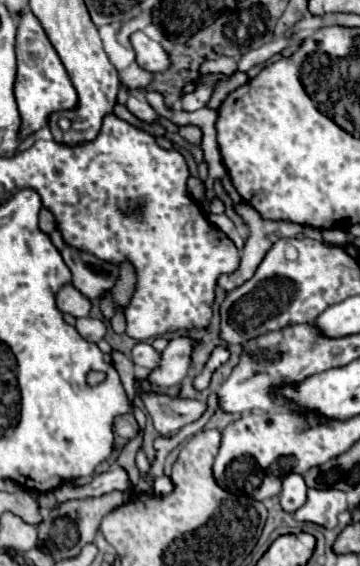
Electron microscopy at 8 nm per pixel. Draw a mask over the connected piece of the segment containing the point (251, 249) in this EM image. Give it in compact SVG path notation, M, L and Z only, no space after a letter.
M246 202L234 204L234 210L248 226L248 238L240 250L238 268L230 274L220 274L218 278L218 284L224 290L234 290L234 286L240 286L246 282L246 278L252 278L258 262L262 262L266 250L270 250L276 240L295 237L303 231L302 226L292 222L262 222L262 218L258 218L258 212Z

